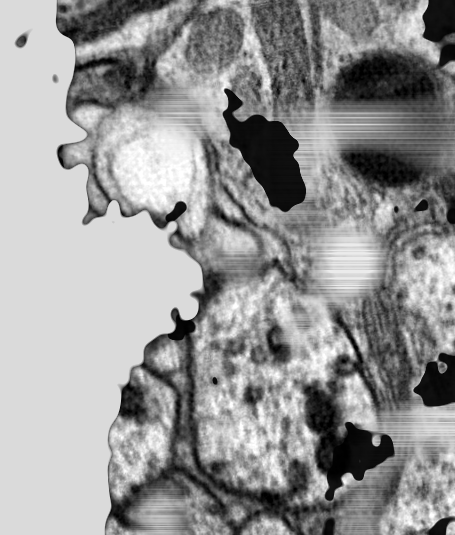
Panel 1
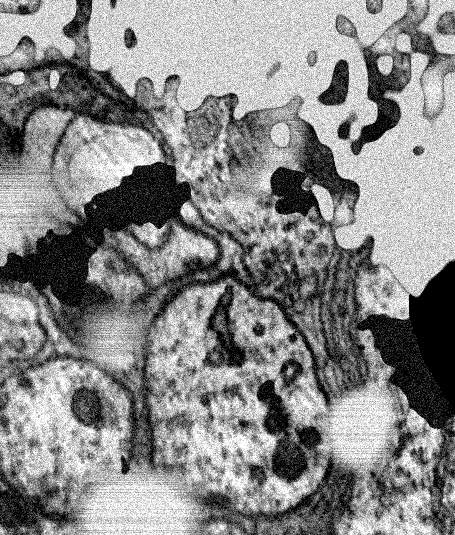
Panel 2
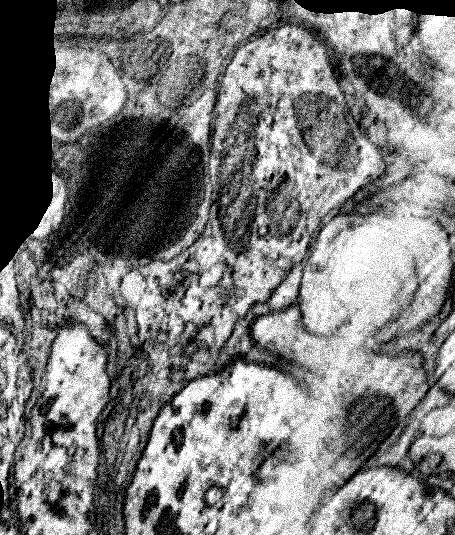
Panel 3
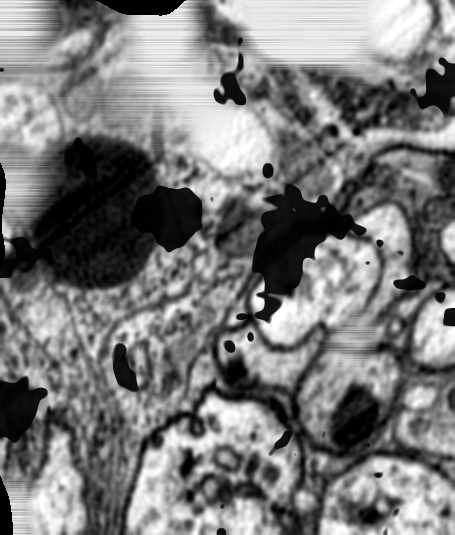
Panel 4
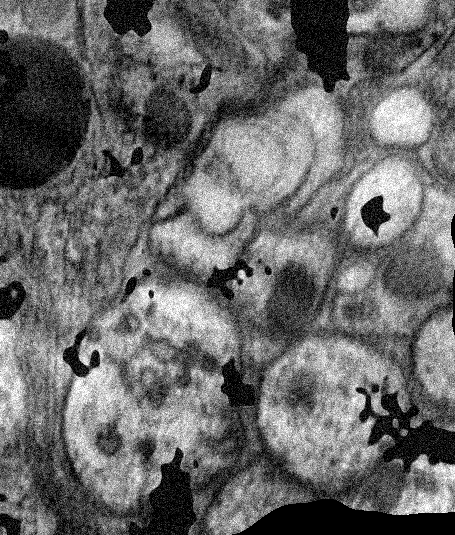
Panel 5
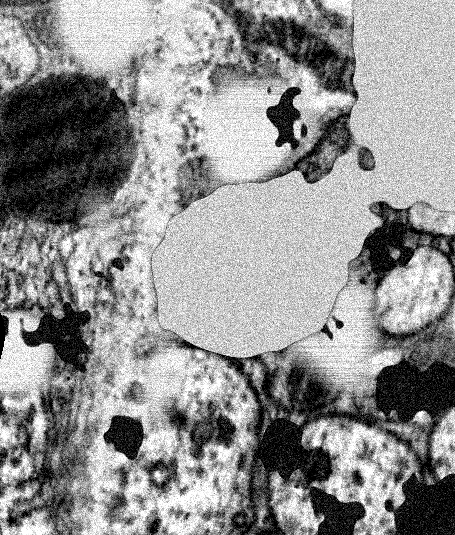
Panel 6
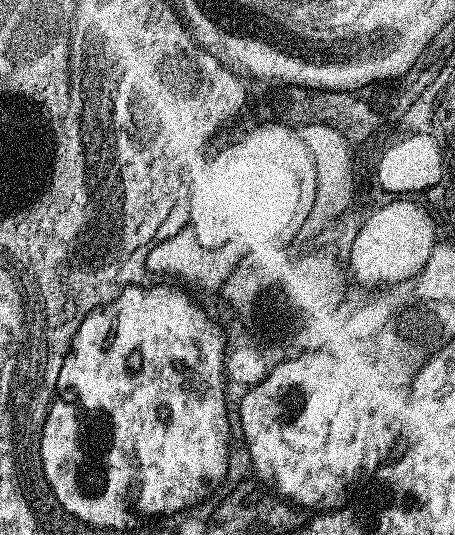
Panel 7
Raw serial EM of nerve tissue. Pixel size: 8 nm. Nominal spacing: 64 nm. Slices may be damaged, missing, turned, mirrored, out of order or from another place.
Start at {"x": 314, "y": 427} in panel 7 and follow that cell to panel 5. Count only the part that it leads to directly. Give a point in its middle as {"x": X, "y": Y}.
{"x": 327, "y": 407}

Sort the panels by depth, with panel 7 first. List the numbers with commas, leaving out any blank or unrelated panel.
7, 1, 2, 3, 6, 5, 4

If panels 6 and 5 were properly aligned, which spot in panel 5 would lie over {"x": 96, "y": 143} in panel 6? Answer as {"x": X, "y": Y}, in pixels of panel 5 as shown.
{"x": 53, "y": 104}

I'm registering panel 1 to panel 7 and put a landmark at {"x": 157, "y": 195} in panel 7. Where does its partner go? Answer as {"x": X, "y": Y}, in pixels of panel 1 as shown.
{"x": 240, "y": 176}

